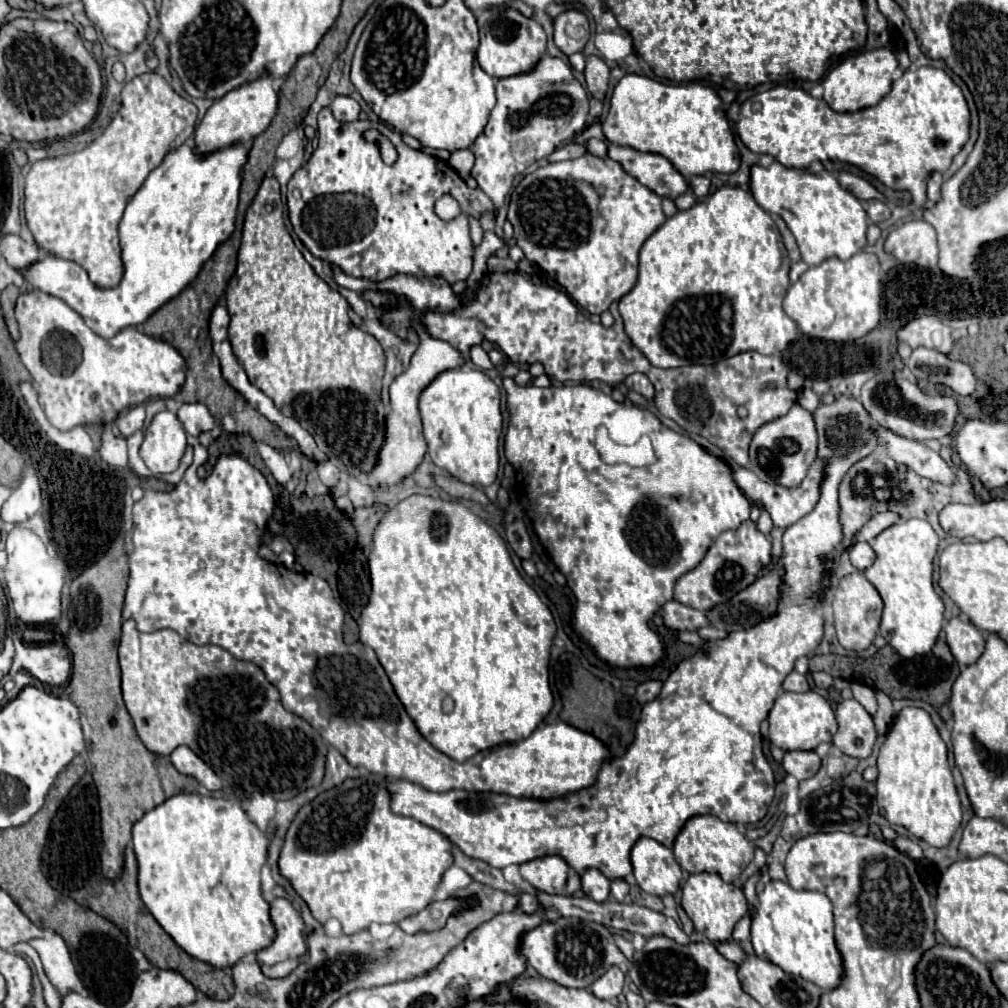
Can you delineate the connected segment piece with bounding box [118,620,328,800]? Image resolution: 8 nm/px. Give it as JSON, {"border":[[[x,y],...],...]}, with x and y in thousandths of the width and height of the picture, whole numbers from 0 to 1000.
{"border":[[[131,615],[121,619],[117,641],[121,663],[123,698],[133,712],[135,726],[143,740],[153,748],[167,750],[175,740],[185,738],[198,750],[222,776],[222,788],[246,792],[252,786],[262,786],[274,794],[288,794],[304,782],[312,782],[321,772],[323,738],[317,728],[300,712],[282,704],[278,687],[268,679],[262,667],[250,659],[228,651],[218,641],[194,641],[173,625],[155,625],[149,629],[137,627]]]}

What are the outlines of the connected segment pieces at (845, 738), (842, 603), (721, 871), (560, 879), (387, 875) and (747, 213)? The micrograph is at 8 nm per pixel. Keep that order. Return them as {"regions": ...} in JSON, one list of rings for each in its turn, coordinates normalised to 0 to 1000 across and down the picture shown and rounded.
{"regions":[[[[837,694],[829,702],[831,726],[825,730],[825,738],[837,748],[847,752],[861,752],[869,736],[869,722],[865,710],[853,696]]],[[[853,567],[841,569],[837,571],[831,581],[825,585],[825,603],[827,603],[827,615],[829,615],[829,629],[831,629],[831,637],[839,643],[839,645],[859,645],[869,627],[871,627],[871,619],[873,619],[873,609],[875,609],[875,593],[871,589],[871,585],[861,577],[861,573]]],[[[706,808],[698,810],[687,810],[675,827],[671,829],[671,835],[667,839],[671,855],[685,867],[688,865],[704,865],[712,867],[718,875],[730,875],[734,865],[746,855],[748,851],[748,837],[732,825],[730,817],[716,815],[714,812]]],[[[538,849],[516,859],[518,871],[536,885],[558,887],[563,871],[563,855],[558,849]]],[[[373,768],[343,774],[306,796],[284,825],[276,861],[317,917],[333,911],[339,917],[341,927],[365,925],[371,933],[385,933],[393,919],[397,921],[397,913],[411,909],[429,895],[431,885],[436,888],[434,894],[441,893],[448,885],[462,881],[470,873],[460,863],[448,858],[448,837],[444,831],[411,812],[395,810],[387,804],[387,788],[381,782],[381,774]]],[[[716,185],[714,188],[710,188],[708,192],[696,196],[694,200],[690,200],[685,208],[679,210],[671,210],[667,216],[663,216],[637,244],[635,248],[635,272],[633,272],[633,280],[631,284],[613,300],[617,317],[619,317],[619,327],[623,331],[623,335],[629,339],[629,343],[639,349],[639,353],[645,357],[647,363],[653,365],[669,365],[669,363],[683,363],[683,361],[710,361],[718,355],[730,353],[734,349],[754,349],[754,351],[770,351],[776,349],[792,331],[792,323],[790,319],[780,313],[780,310],[776,308],[776,298],[780,294],[780,288],[784,284],[784,276],[782,270],[786,266],[786,260],[782,256],[782,250],[774,238],[774,230],[766,218],[766,214],[756,208],[750,198],[746,196],[744,190],[736,188],[734,185]]]]}

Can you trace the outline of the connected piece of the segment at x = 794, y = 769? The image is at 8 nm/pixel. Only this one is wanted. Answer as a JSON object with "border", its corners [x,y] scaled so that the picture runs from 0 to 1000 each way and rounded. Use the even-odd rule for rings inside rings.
{"border":[[[788,744],[788,746],[780,746],[776,760],[782,768],[790,770],[792,774],[800,774],[806,772],[812,762],[813,762],[815,754],[808,744]]]}

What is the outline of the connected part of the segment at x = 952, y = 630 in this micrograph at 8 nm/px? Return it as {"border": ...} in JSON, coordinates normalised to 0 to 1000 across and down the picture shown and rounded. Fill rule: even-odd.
{"border":[[[944,613],[937,621],[940,641],[952,661],[966,659],[976,647],[976,627],[958,613]]]}

